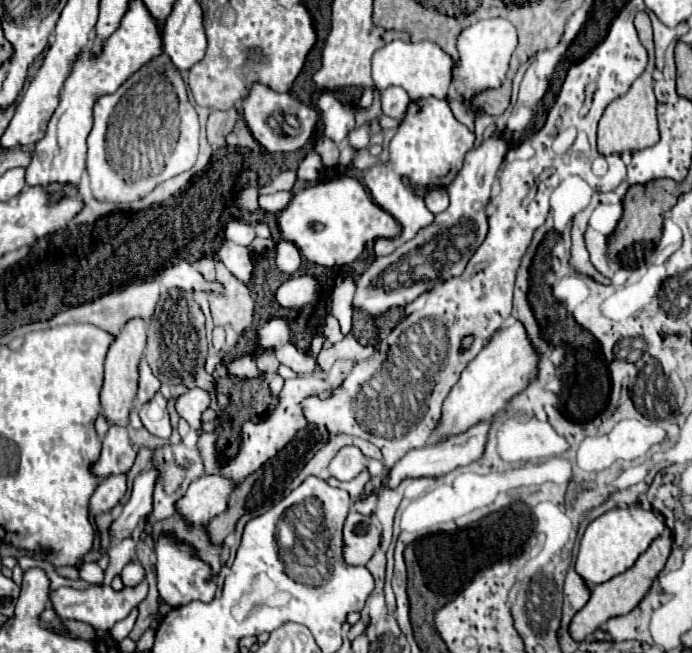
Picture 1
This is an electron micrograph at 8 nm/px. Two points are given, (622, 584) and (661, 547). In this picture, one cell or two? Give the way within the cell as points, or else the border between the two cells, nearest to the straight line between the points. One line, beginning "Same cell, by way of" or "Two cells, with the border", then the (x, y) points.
Same cell, by way of (664, 556)

